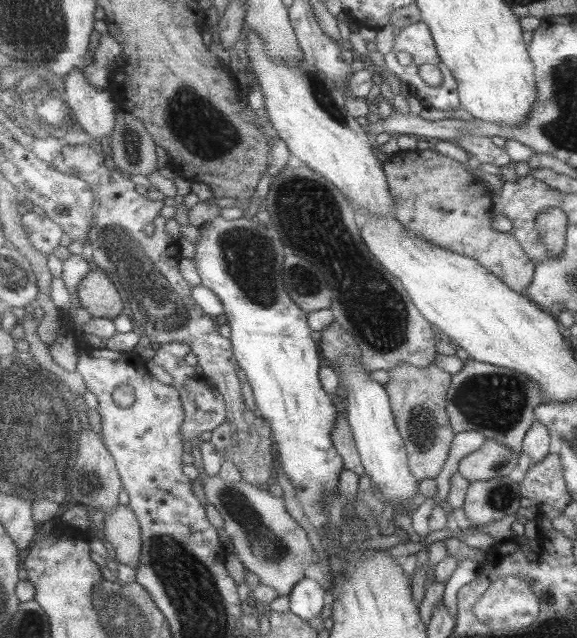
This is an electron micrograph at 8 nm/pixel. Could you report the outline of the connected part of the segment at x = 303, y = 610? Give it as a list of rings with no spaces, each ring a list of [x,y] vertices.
[[[305,577],[289,595],[289,610],[304,621],[313,622],[323,612],[329,598],[328,590],[315,580]]]

